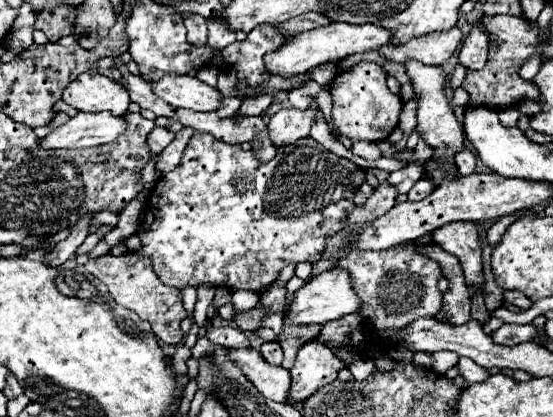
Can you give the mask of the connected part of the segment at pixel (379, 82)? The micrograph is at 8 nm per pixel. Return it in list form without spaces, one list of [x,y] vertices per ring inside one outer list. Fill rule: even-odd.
[[[358,62],[346,72],[340,72],[334,78],[332,94],[332,122],[340,134],[346,134],[350,140],[370,140],[378,142],[388,138],[390,132],[398,126],[398,116],[402,110],[402,98],[392,94],[386,86],[388,72],[376,62]]]

